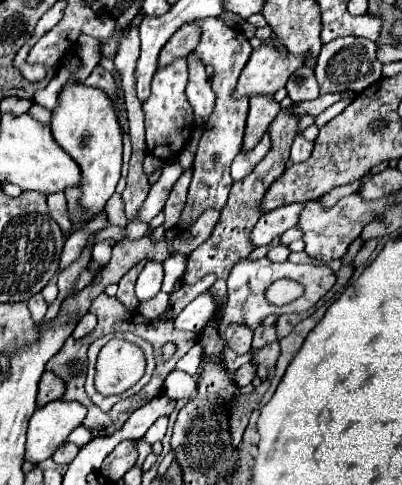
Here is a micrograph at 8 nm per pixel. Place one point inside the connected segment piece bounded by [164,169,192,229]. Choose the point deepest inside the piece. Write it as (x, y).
(177, 198)

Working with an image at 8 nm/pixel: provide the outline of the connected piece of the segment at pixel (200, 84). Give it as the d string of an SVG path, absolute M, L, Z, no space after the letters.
M192 53L188 55L188 71L190 71L190 81L186 87L186 95L188 95L188 101L194 109L196 125L204 125L214 111L216 95L210 87L210 79L204 71L204 65Z

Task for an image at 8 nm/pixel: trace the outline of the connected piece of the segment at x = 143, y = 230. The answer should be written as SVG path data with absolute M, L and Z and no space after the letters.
M136 221L129 222L126 226L126 239L128 240L138 240L144 236L147 236L149 224Z

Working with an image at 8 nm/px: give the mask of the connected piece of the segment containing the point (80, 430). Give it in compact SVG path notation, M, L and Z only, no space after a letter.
M80 425L80 427L76 427L76 431L72 431L72 435L70 435L70 439L68 439L68 441L72 441L72 443L76 443L76 445L84 447L90 439L92 439L92 431L90 431L88 427Z

